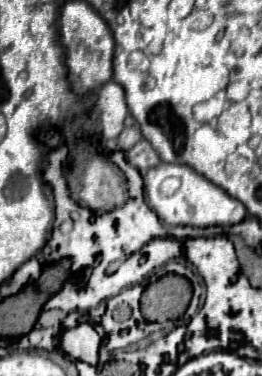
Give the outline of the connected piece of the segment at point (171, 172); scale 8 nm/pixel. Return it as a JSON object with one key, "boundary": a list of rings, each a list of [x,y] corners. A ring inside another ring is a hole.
{"boundary":[[[158,163],[156,167],[148,169],[148,175],[144,175],[144,195],[148,201],[148,207],[160,217],[166,225],[192,225],[192,227],[210,227],[210,225],[236,225],[246,217],[246,207],[230,197],[222,187],[214,185],[200,173],[196,173],[192,167],[182,163]],[[168,179],[180,179],[178,189],[164,191],[164,183]]]}

